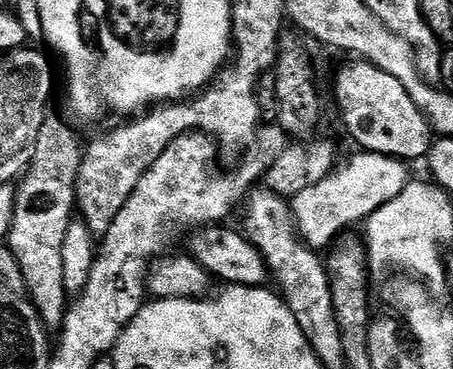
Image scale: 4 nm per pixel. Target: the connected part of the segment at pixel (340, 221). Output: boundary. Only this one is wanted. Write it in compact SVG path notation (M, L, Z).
M356 152L348 166L342 166L327 174L318 184L298 192L290 202L300 237L317 252L327 251L347 231L344 230L347 226L355 222L363 223L374 212L378 212L378 208L398 197L410 181L408 170L404 167L407 165L401 159L385 154Z

